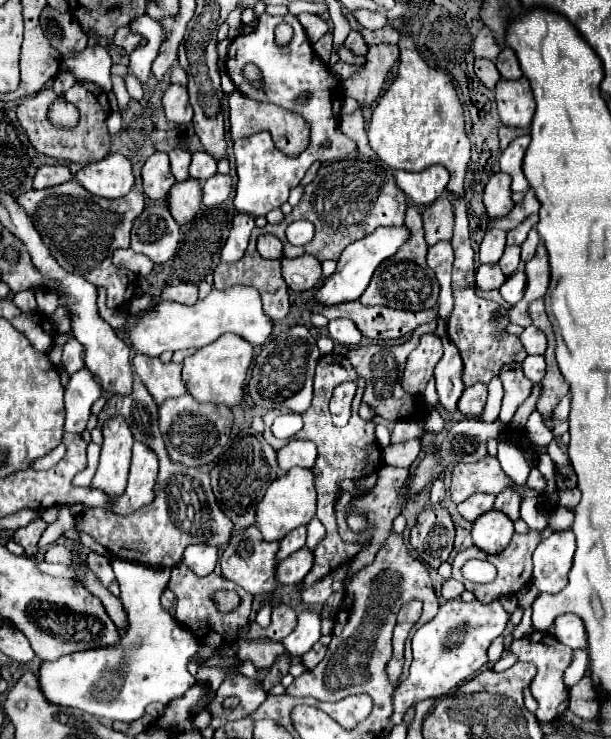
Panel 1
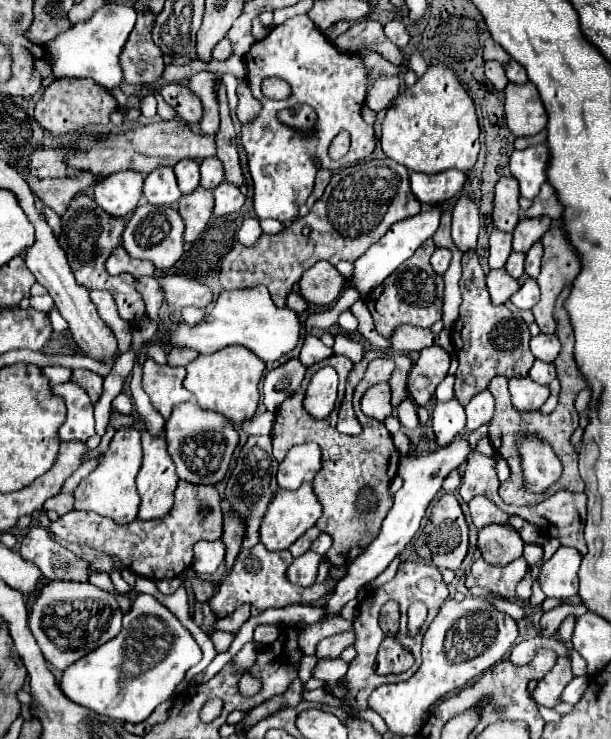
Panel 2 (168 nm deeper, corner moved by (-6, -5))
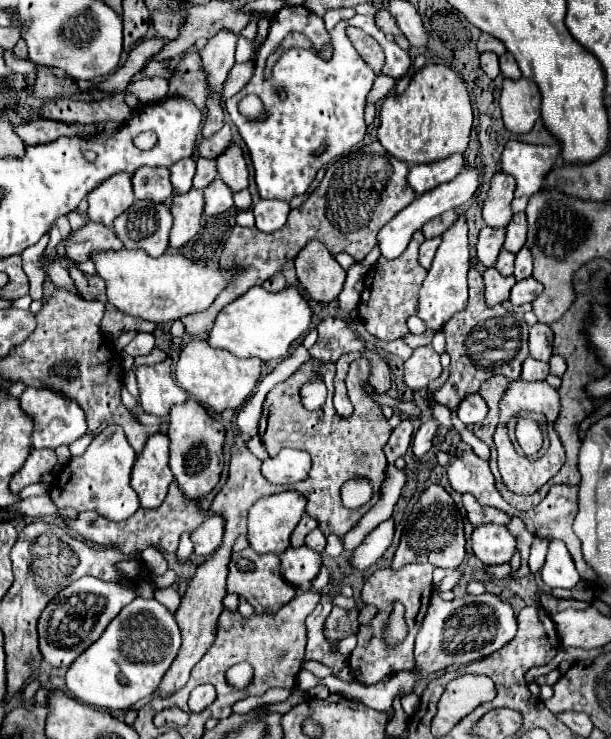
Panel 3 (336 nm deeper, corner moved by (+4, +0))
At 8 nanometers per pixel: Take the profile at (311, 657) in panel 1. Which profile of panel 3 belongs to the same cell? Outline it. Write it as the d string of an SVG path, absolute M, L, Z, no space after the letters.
M335 606L325 620L325 636L333 642L333 640L341 640L341 638L357 634L357 630L359 630L357 616L359 616L357 608L343 610L343 608Z

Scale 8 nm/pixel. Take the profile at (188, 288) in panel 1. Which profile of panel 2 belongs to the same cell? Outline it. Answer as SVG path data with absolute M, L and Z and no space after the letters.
M161 273L159 285L171 313L181 311L183 307L205 309L213 301L213 291L197 279L185 279L173 273Z

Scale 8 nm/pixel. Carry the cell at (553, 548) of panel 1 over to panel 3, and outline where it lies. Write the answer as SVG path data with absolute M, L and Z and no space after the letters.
M561 540L549 542L547 560L541 570L541 580L547 588L573 588L581 580L569 550Z

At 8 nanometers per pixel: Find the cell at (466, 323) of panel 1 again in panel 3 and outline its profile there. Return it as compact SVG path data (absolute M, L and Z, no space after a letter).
M471 268L469 270L469 304L457 316L451 316L443 328L447 338L447 354L451 356L449 364L449 378L447 382L435 390L429 398L429 406L445 404L449 408L457 408L457 404L467 396L479 392L479 384L493 374L503 374L509 380L517 380L521 372L523 360L529 356L527 350L527 334L529 326L525 320L517 320L509 310L501 304L489 308L483 298L483 278L481 274Z

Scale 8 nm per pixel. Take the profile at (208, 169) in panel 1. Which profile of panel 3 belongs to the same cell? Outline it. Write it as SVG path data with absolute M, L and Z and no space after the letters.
M197 158L197 172L193 178L193 188L205 188L213 182L213 178L217 178L217 166L215 160L207 160L207 158Z

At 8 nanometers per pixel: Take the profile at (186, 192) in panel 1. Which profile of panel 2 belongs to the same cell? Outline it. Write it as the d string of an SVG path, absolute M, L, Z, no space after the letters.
M197 187L193 193L183 195L179 199L179 213L185 221L183 239L187 243L197 241L201 237L203 229L207 227L211 213L213 213L213 191Z

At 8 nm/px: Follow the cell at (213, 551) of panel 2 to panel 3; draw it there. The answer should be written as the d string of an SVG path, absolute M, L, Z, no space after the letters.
M219 516L209 518L205 524L201 524L193 534L191 540L195 544L193 554L197 558L211 556L219 546L221 546L221 536L223 536L223 520Z

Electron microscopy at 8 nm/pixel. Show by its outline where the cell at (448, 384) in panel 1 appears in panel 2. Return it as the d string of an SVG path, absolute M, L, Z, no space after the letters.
M451 399L447 403L435 403L431 425L437 437L437 445L439 447L449 445L457 435L465 431L463 405L457 399Z

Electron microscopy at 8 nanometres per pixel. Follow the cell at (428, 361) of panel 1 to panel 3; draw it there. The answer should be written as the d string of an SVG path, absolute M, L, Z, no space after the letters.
M421 346L413 350L413 356L409 360L405 360L403 378L413 392L425 390L431 380L439 378L439 374L441 374L441 362L433 346Z

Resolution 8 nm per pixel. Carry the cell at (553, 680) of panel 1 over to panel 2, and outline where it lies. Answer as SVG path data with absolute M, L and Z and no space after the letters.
M559 657L557 665L539 681L537 689L533 691L533 699L539 705L545 707L555 707L559 703L559 697L565 689L565 685L573 679L571 673L571 661L567 657Z

